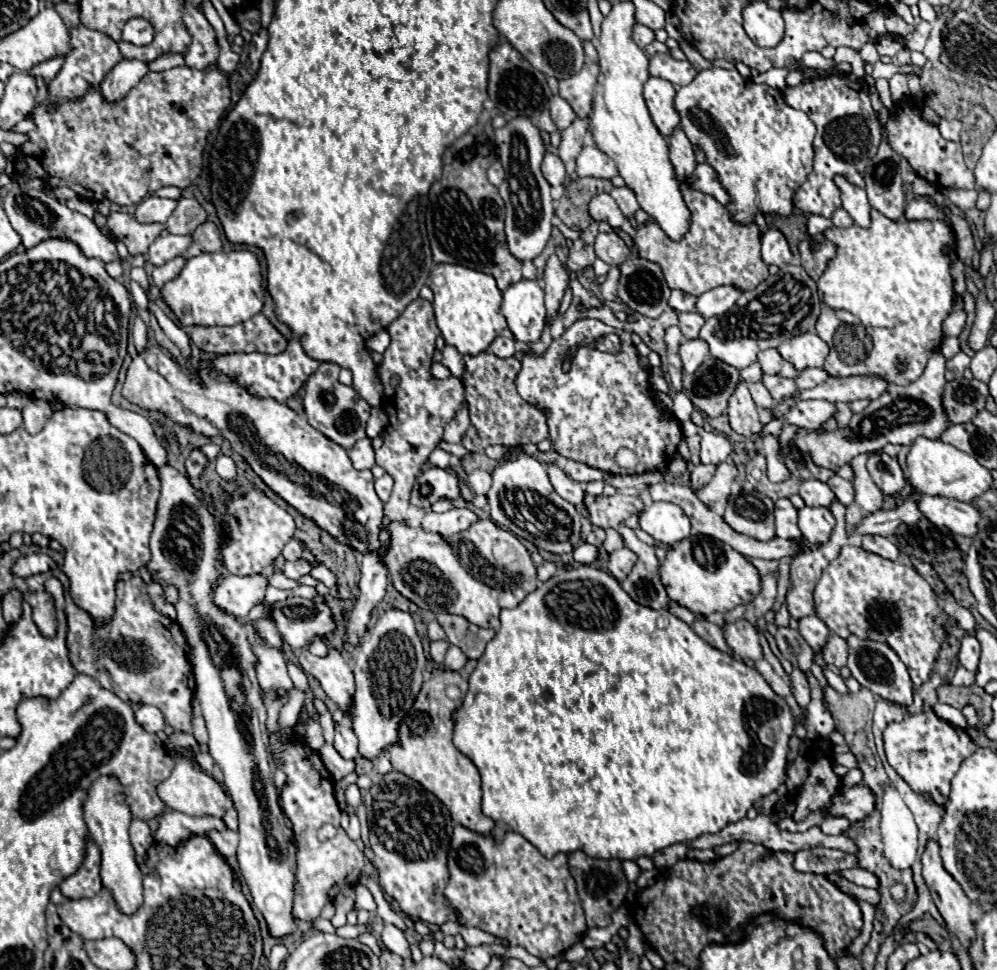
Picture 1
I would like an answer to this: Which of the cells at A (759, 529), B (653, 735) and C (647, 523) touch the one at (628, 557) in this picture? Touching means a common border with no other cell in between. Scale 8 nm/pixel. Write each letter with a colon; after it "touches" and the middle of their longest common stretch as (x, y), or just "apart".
A: apart
B: touches (611, 574)
C: apart

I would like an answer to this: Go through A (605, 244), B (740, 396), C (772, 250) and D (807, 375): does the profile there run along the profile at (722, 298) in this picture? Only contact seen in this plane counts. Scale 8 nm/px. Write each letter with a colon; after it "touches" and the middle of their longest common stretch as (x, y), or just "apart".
A: apart
B: apart
C: apart
D: apart

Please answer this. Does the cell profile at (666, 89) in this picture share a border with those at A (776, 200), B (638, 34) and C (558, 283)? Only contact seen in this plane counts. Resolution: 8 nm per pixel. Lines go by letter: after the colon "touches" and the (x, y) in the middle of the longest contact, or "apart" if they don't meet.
A: touches (675, 107)
B: apart
C: apart

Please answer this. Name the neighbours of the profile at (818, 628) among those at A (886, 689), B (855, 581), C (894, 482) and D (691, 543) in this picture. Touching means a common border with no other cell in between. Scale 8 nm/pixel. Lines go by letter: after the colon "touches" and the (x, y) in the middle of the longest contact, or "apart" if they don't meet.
A: apart
B: touches (822, 621)
C: apart
D: apart

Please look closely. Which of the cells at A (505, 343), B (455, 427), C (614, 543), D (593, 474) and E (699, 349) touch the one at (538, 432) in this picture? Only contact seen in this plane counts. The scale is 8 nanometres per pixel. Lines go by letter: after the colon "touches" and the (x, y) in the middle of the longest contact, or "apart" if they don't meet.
A: touches (500, 356)
B: touches (469, 419)
C: apart
D: apart
E: apart

